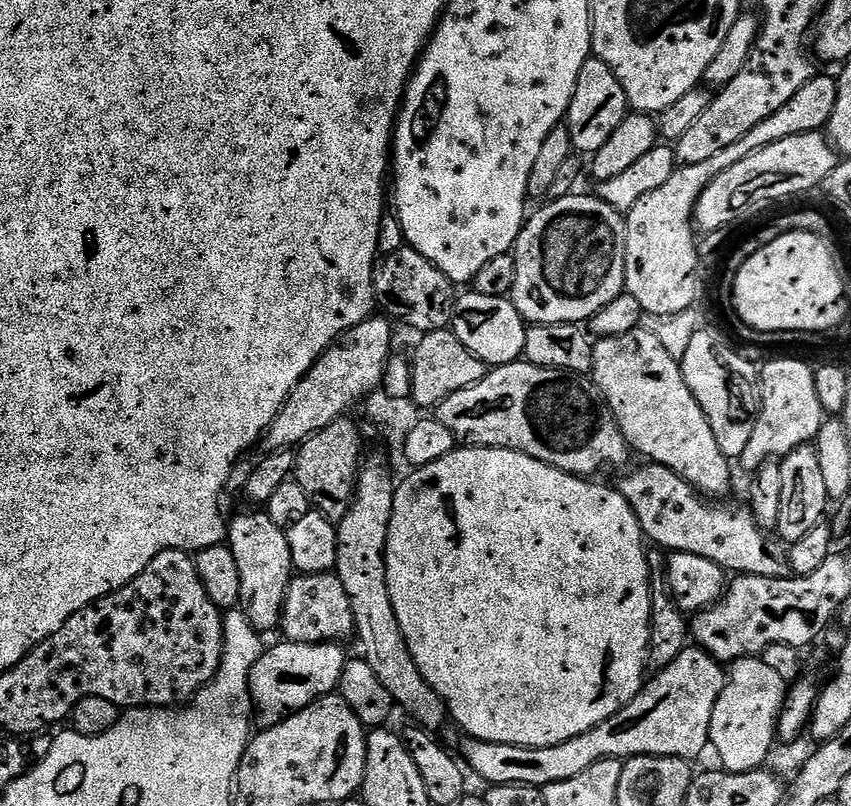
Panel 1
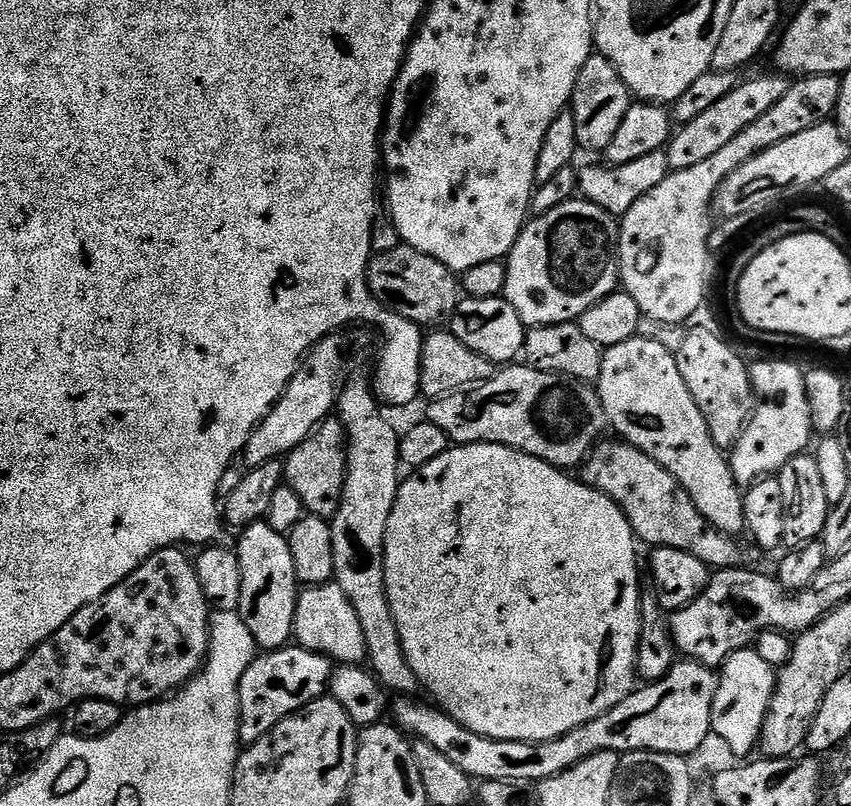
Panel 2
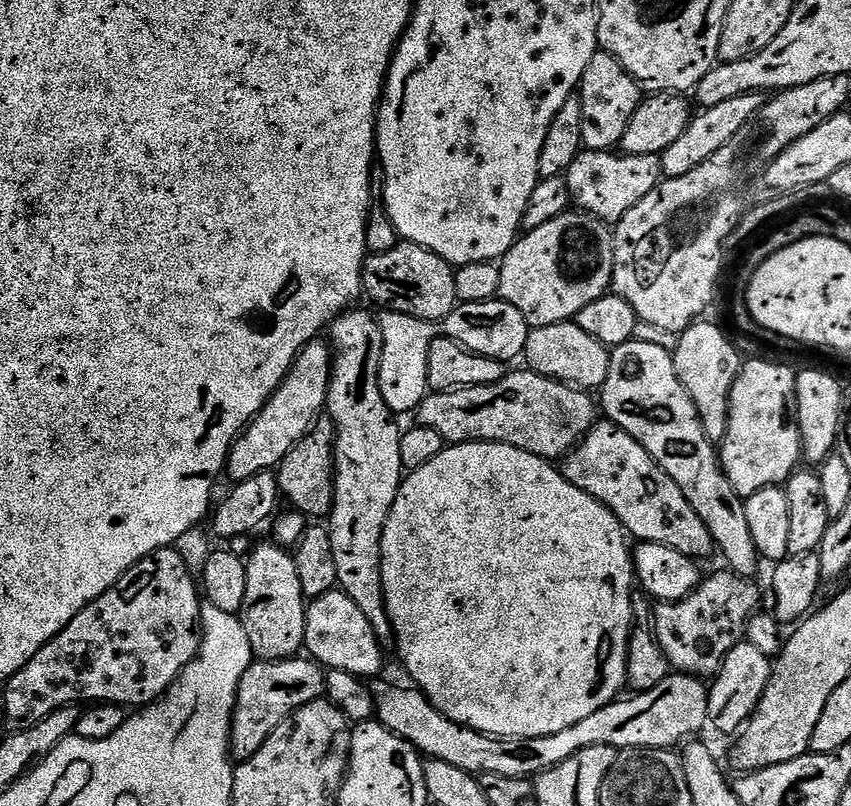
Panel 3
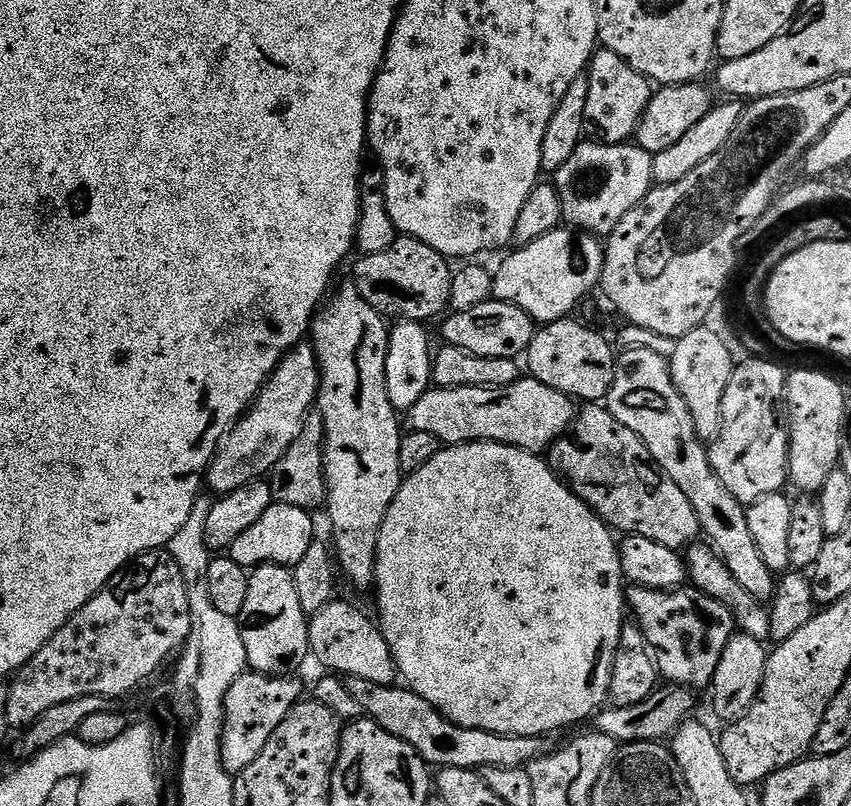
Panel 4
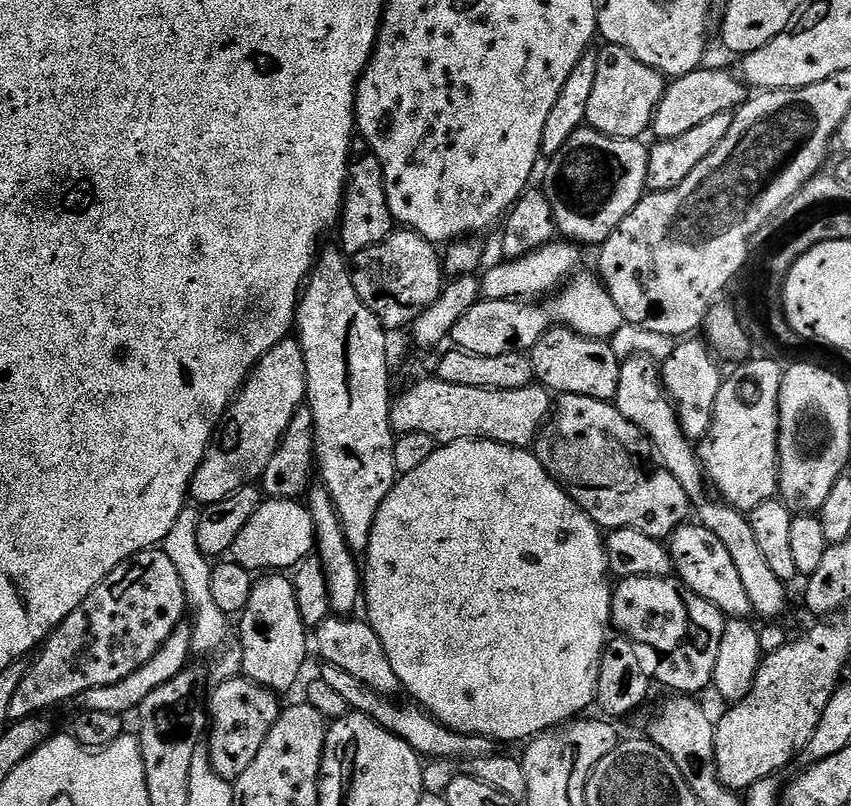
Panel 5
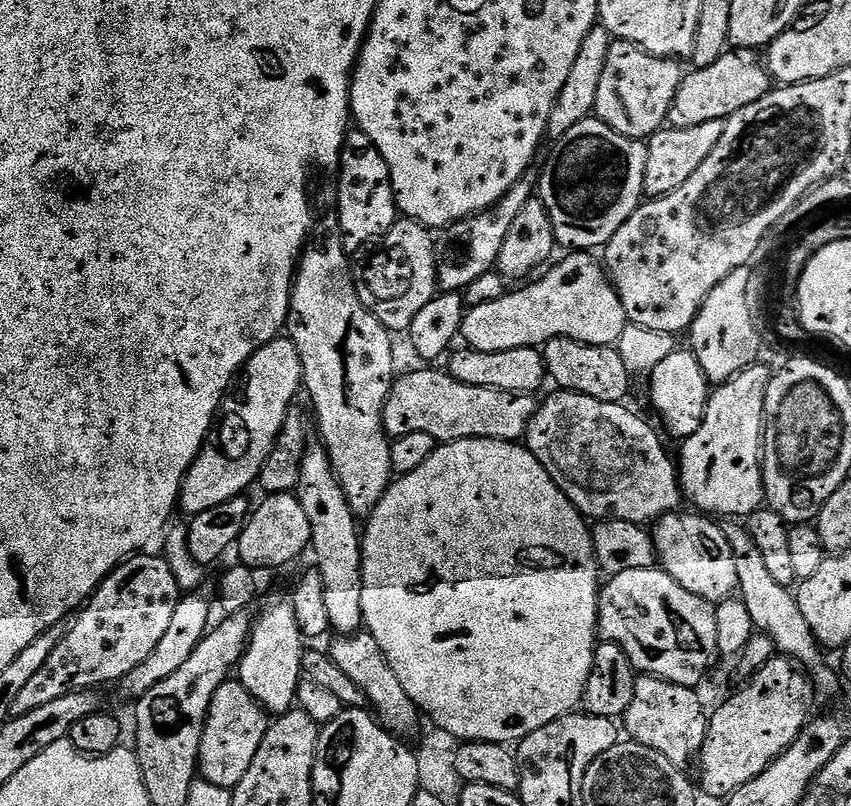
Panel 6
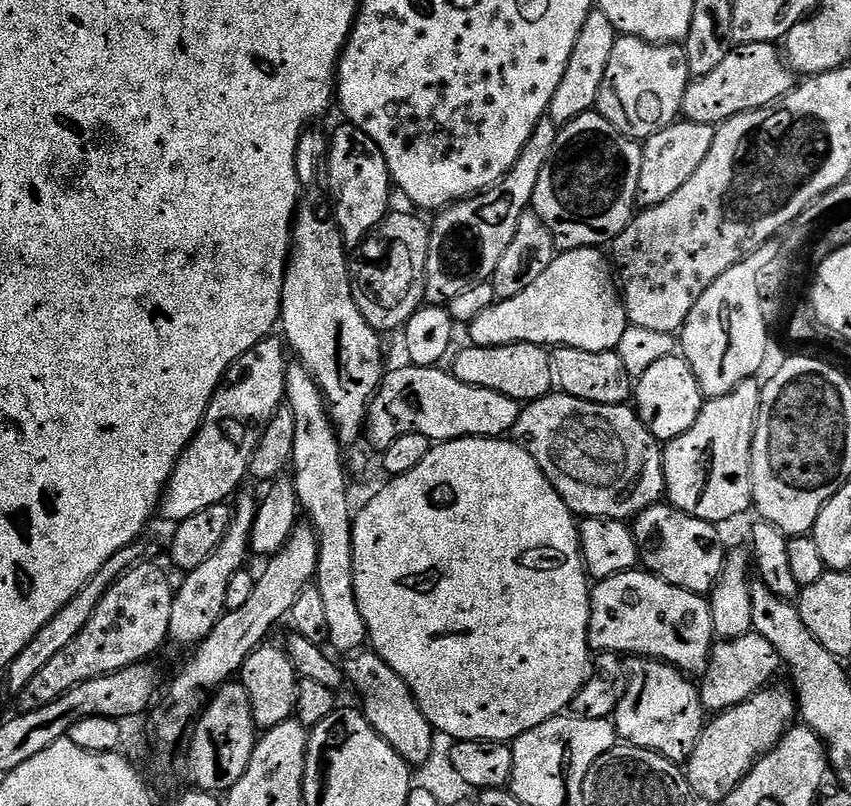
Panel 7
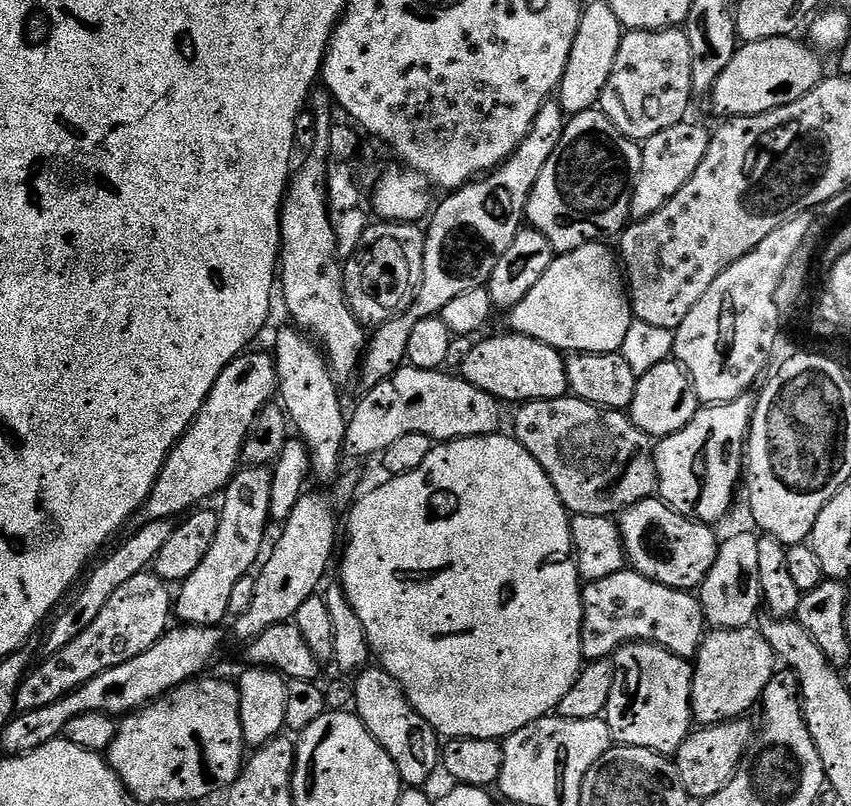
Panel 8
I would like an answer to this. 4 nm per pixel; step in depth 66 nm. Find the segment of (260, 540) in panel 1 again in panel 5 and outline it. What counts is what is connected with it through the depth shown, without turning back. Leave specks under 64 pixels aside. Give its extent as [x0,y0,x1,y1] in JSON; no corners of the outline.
[238,574,310,694]

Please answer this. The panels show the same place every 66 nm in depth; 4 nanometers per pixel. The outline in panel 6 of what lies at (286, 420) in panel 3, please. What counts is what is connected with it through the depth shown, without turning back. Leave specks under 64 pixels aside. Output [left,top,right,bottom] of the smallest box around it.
[178,334,303,517]

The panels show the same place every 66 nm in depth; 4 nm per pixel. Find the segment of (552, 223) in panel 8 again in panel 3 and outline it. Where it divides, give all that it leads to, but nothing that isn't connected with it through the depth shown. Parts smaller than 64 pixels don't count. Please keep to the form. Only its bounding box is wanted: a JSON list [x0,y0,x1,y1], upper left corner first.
[566,151,661,226]

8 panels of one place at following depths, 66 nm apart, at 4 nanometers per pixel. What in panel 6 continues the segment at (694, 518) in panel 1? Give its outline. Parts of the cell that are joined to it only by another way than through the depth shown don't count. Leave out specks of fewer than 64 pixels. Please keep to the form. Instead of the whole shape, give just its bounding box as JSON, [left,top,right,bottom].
[526,390,682,526]

